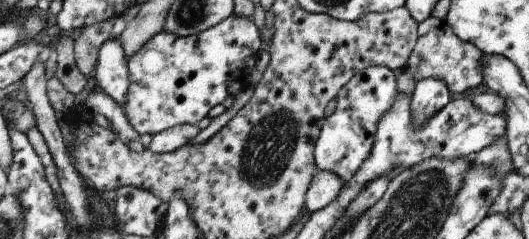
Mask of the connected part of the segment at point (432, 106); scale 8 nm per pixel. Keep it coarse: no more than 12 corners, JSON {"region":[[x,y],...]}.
{"region":[[441,79],[416,81],[409,101],[413,127],[449,103]]}

